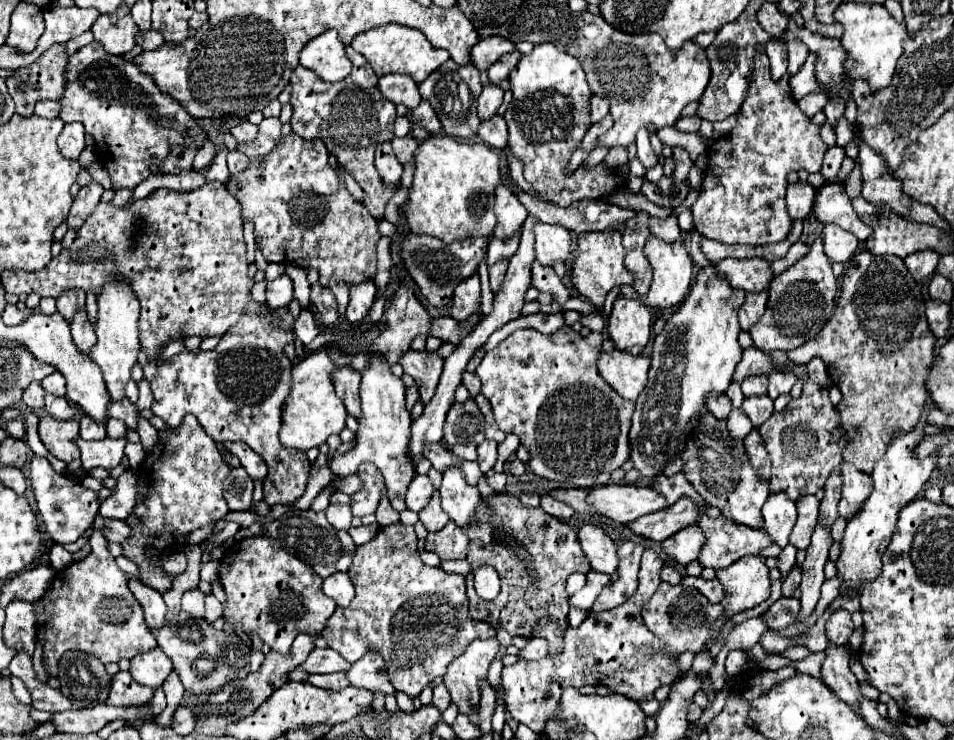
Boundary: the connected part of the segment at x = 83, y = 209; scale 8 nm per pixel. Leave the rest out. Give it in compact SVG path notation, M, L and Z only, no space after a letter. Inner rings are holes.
M91 182L79 190L79 196L73 200L73 206L67 218L69 228L79 228L89 218L89 214L93 214L93 210L101 200L101 194L103 194L103 186L97 182Z

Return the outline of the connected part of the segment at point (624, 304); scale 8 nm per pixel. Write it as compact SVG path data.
M619 298L607 320L607 334L615 350L639 356L651 338L653 314L637 300Z

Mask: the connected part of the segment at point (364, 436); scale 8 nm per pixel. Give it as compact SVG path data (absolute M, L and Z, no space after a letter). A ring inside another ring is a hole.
M371 354L371 364L363 370L361 380L361 416L357 428L357 444L345 454L335 454L331 458L331 472L339 478L351 476L357 472L357 466L363 462L373 462L385 480L385 492L391 506L401 512L405 510L405 492L411 480L415 478L415 466L409 458L409 440L411 440L411 418L405 408L405 386L403 382L389 372L389 364Z

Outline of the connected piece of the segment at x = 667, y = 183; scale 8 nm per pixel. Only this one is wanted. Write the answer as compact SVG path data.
M679 146L673 148L673 160L677 164L673 178L663 176L659 182L649 182L647 178L643 178L641 186L641 194L645 194L651 202L663 208L677 208L689 192L689 186L685 186L685 178L693 162L689 160L689 154Z

